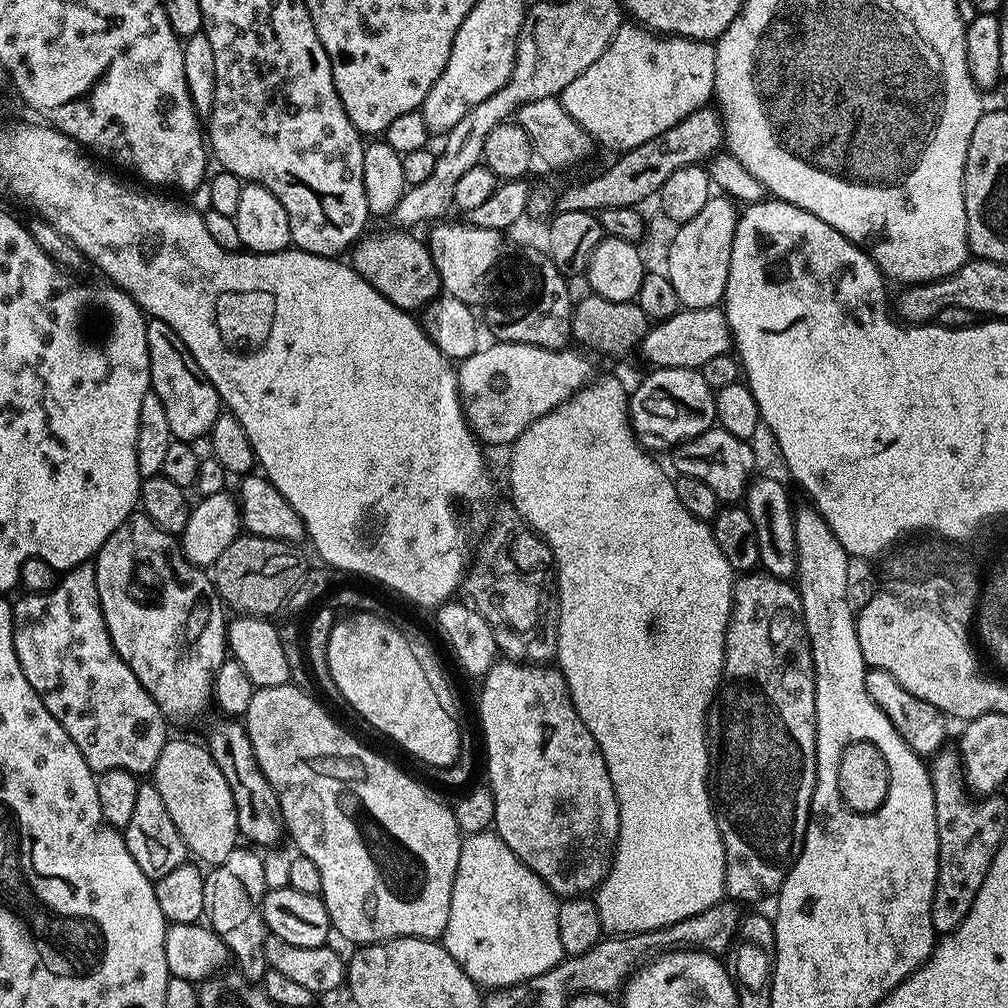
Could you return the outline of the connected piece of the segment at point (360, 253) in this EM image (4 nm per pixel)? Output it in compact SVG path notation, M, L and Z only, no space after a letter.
M408 230L396 231L400 232L376 232L373 236L365 235L351 249L350 263L356 273L366 282L370 282L370 286L374 286L374 290L378 290L378 294L385 296L391 304L405 310L420 310L442 290L436 261L433 253L428 253L427 246L418 237L412 236L416 234Z

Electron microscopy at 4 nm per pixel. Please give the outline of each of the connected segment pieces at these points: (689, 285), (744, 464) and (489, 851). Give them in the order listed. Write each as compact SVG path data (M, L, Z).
M713 195L694 218L675 229L676 237L668 248L666 271L685 309L714 308L723 301L738 239L738 212L736 216L731 206L723 195Z
M713 426L702 434L691 436L687 440L677 443L672 452L672 464L681 476L693 476L698 482L706 482L710 490L721 502L736 502L746 490L752 467L756 464L756 456L752 453L753 445L746 440L734 438L724 428Z
M489 830L479 832L473 836L467 837L460 845L460 857L458 858L458 870L454 878L454 890L450 898L450 918L448 925L442 937L442 947L452 955L458 962L458 966L462 966L462 970L471 980L478 986L486 987L491 990L493 988L505 988L511 984L523 984L532 982L539 978L543 972L551 972L553 969L565 959L566 953L562 946L562 938L558 938L558 910L560 909L560 900L555 892L549 888L548 883L541 878L534 870L530 870L521 860L516 857L514 850L510 850L510 846L506 846L504 839L495 831Z

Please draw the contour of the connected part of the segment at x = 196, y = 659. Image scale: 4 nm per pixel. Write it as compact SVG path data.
M133 514L124 520L122 526L106 538L94 563L104 621L120 657L134 670L138 682L142 682L150 698L154 698L165 720L176 725L202 719L208 707L213 707L214 674L226 659L226 608L211 575L188 560L181 541L173 533L162 530L145 514Z

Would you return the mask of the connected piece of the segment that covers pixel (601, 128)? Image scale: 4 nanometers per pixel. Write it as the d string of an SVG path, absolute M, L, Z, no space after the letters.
M631 22L622 24L602 57L588 66L574 82L570 82L560 95L561 104L570 116L599 143L601 141L614 152L628 151L666 133L705 107L713 95L716 49L709 41L675 34L665 36L644 28Z

